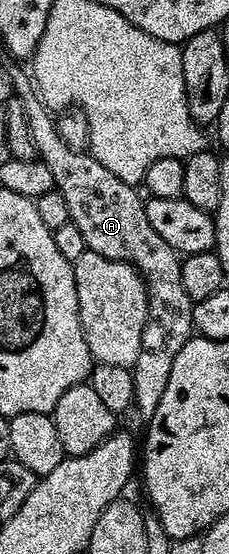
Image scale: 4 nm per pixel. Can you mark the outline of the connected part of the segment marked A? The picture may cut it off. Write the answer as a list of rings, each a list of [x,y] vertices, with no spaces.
[[[33,85],[21,87],[20,99],[37,159],[48,164],[54,177],[54,185],[68,204],[70,221],[76,224],[76,228],[80,228],[87,250],[100,256],[108,256],[108,260],[132,264],[144,280],[148,296],[148,316],[144,324],[144,336],[140,336],[140,356],[136,356],[136,364],[132,367],[133,409],[138,410],[142,420],[149,420],[156,412],[156,404],[160,404],[160,396],[164,396],[172,363],[180,348],[184,348],[184,344],[195,333],[192,320],[195,303],[188,292],[184,292],[184,280],[180,276],[182,258],[178,251],[173,250],[156,233],[156,228],[152,228],[143,195],[138,195],[139,191],[135,187],[120,180],[120,176],[112,176],[112,172],[108,172],[108,168],[104,168],[104,164],[100,164],[100,160],[96,160],[93,154],[85,149],[77,150],[62,139],[62,134],[54,123],[55,115],[38,97]]]

